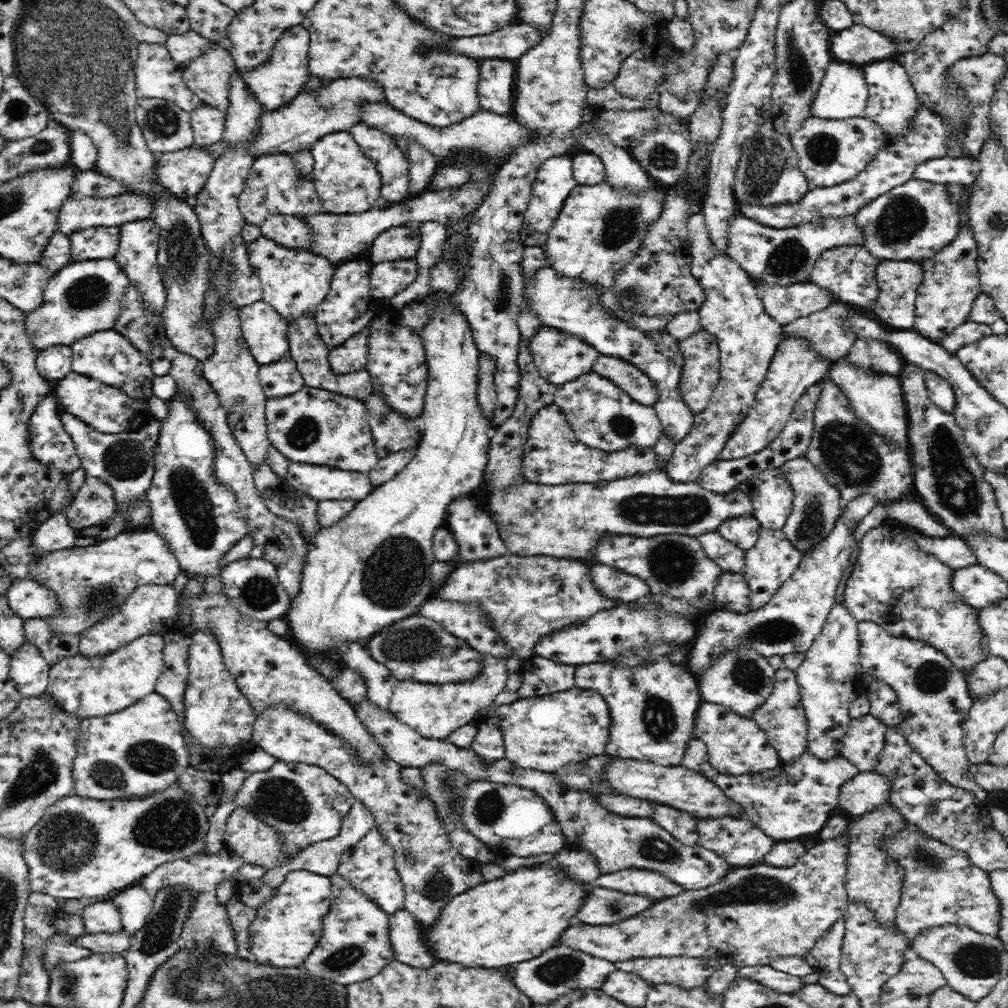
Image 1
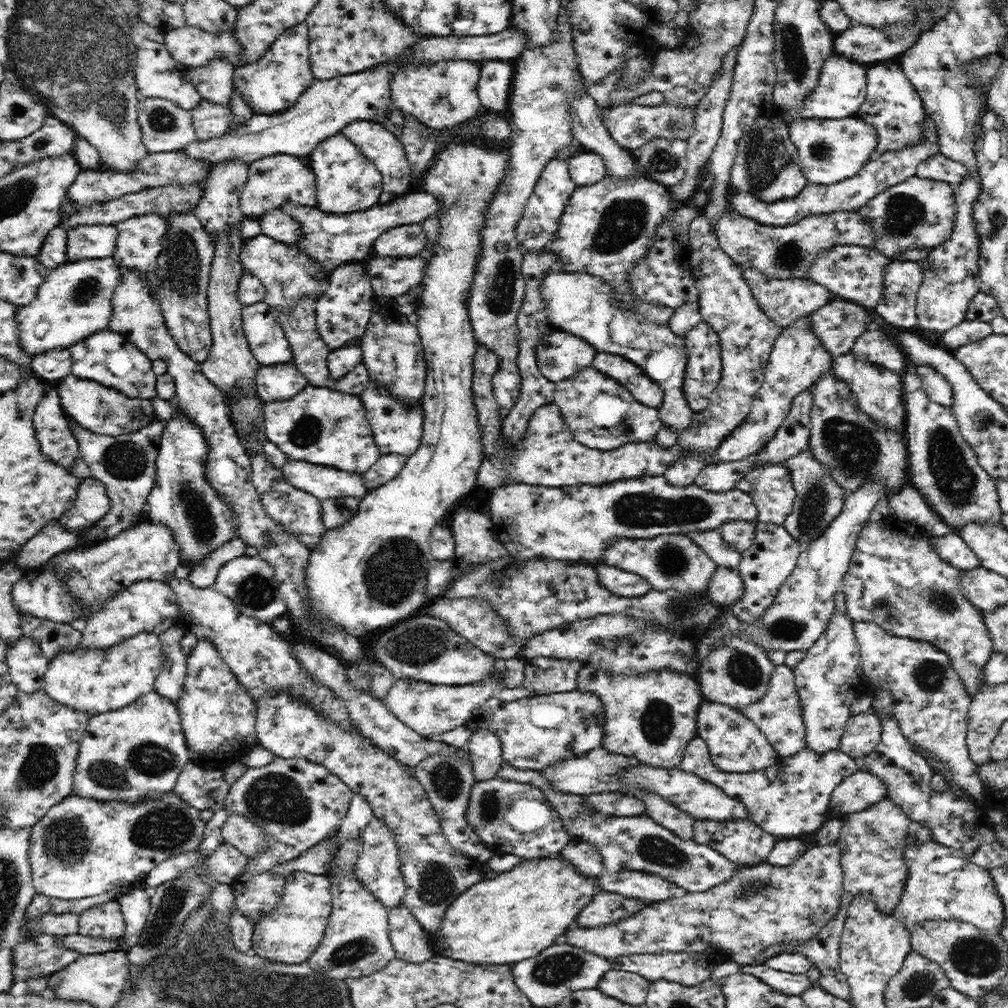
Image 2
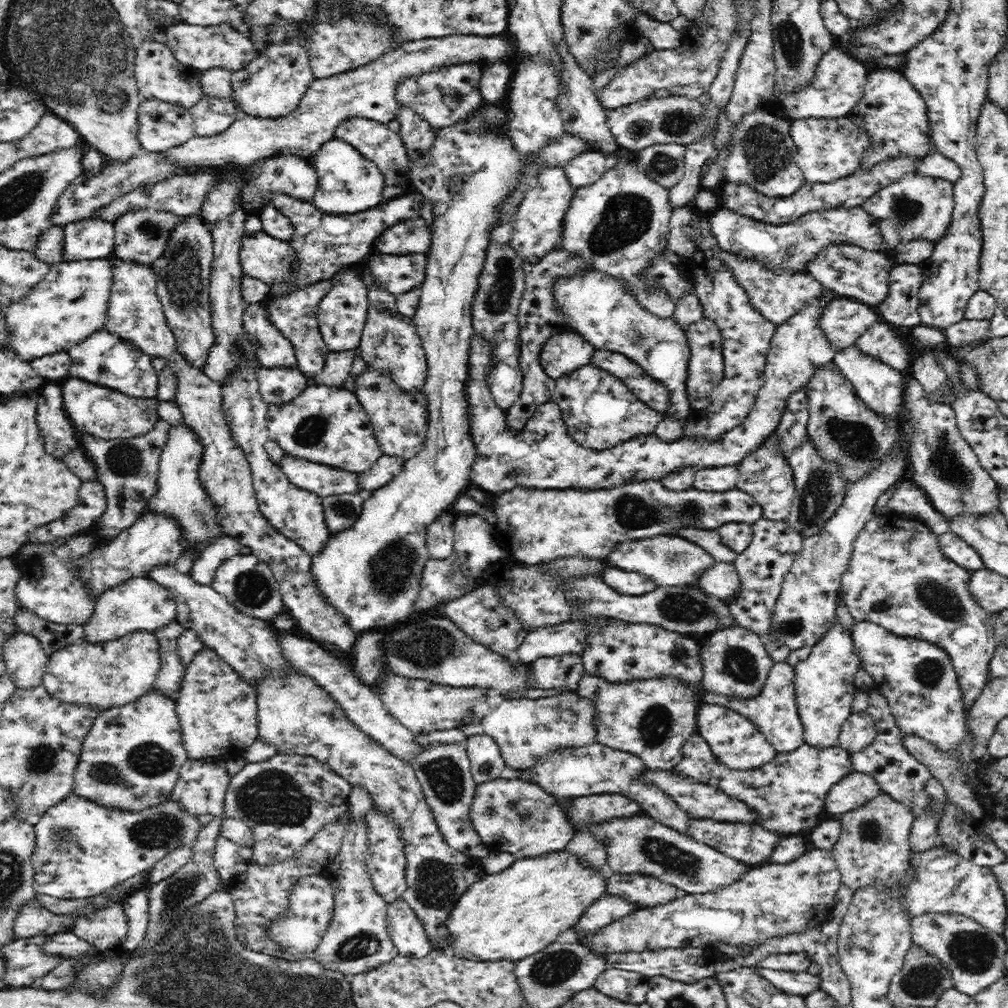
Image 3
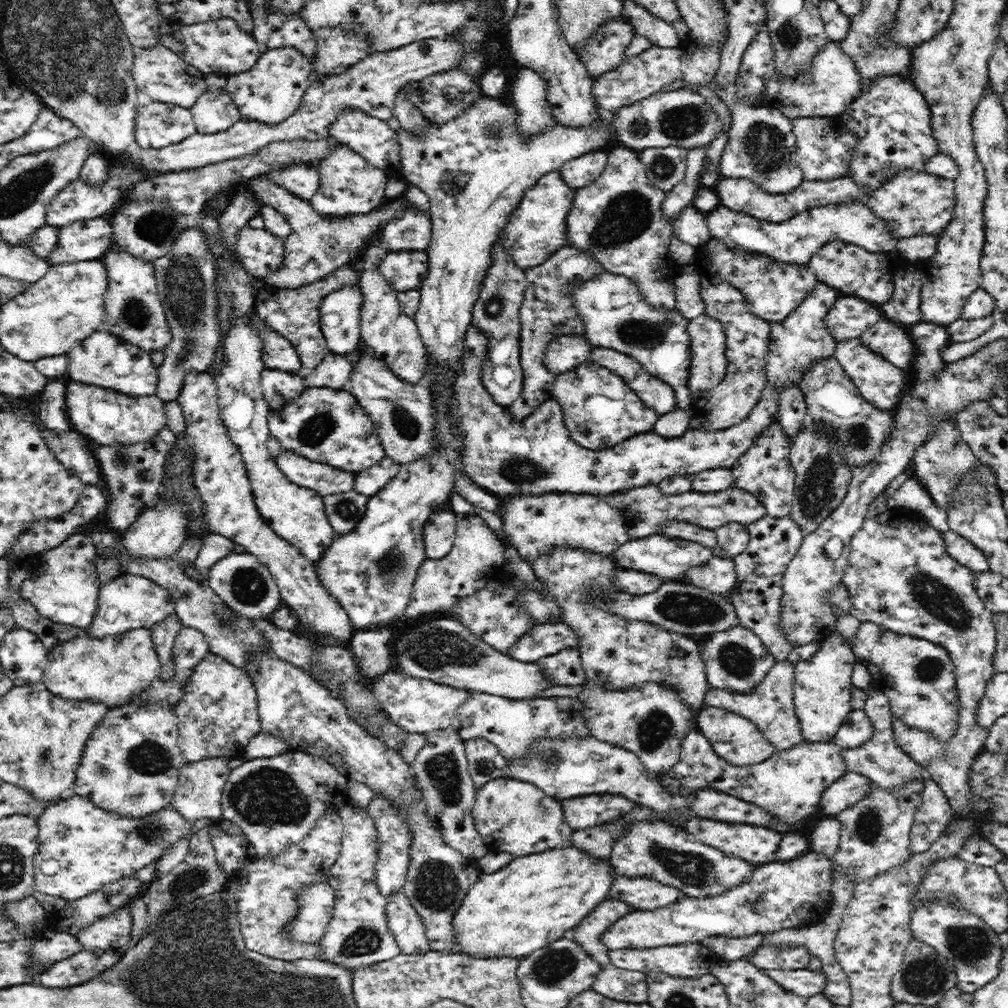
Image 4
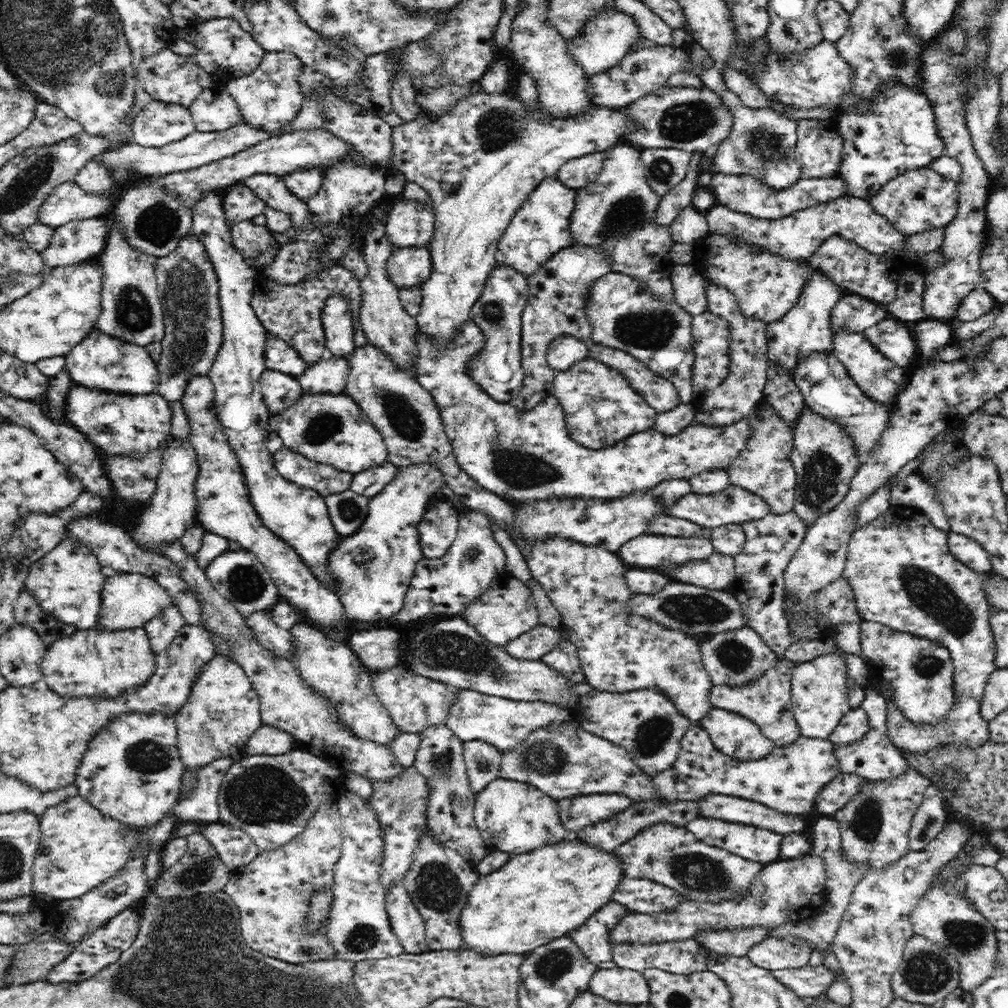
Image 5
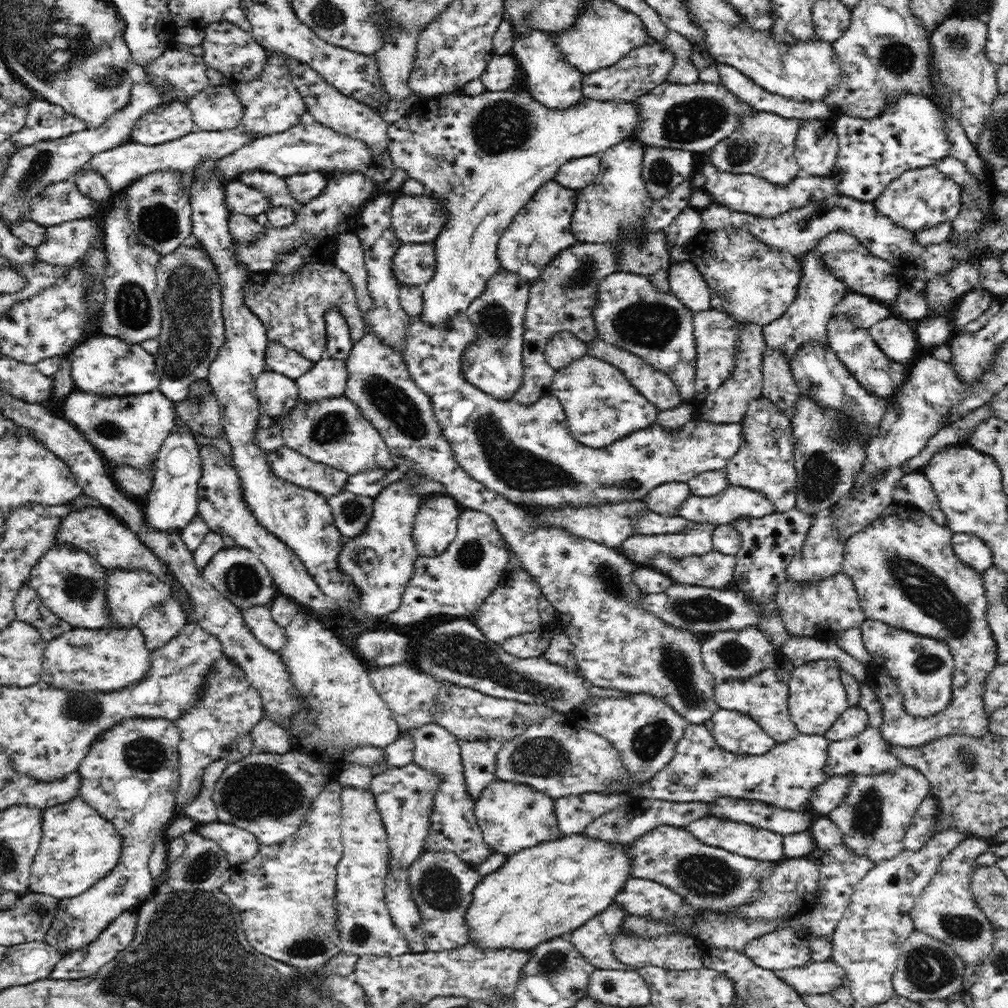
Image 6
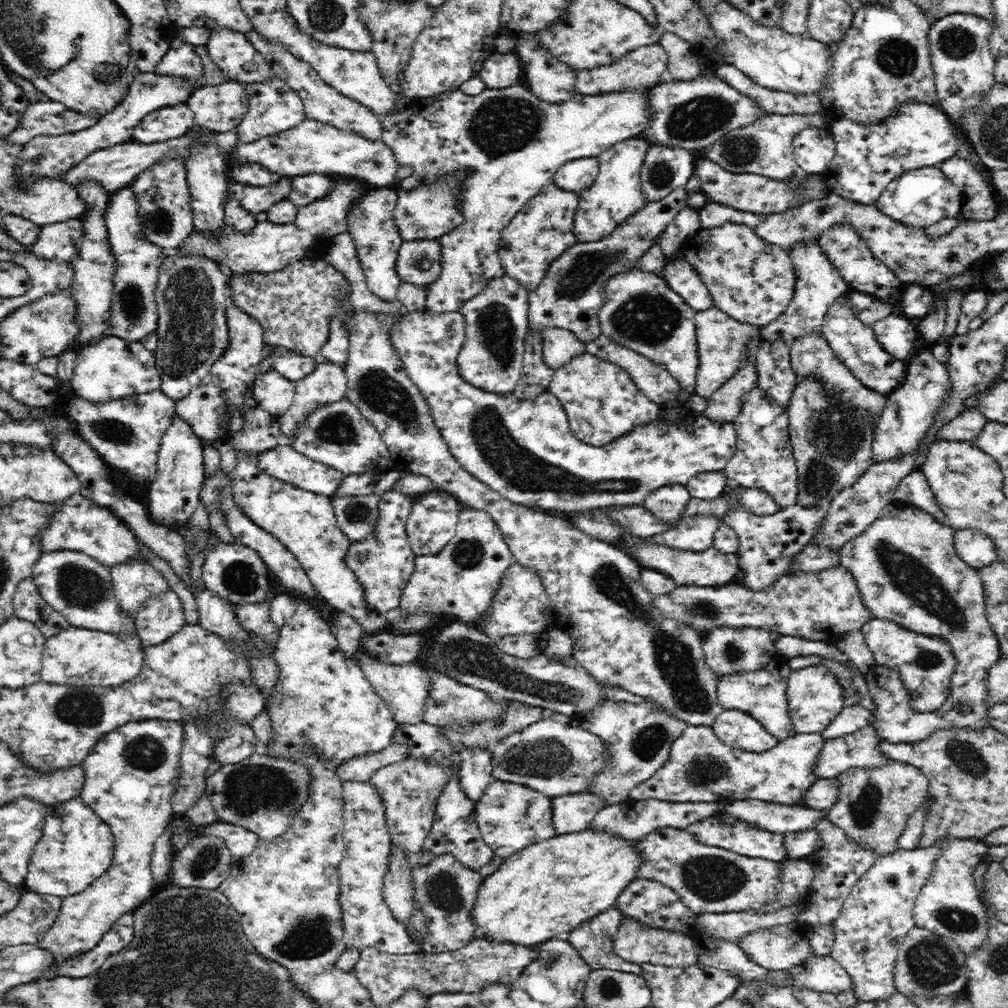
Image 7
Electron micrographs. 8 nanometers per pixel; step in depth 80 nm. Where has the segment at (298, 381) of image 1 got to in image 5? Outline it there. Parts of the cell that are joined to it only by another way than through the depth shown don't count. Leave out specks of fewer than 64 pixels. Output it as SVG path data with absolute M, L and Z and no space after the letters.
M269 369L261 375L259 387L269 416L285 414L304 396L295 378Z

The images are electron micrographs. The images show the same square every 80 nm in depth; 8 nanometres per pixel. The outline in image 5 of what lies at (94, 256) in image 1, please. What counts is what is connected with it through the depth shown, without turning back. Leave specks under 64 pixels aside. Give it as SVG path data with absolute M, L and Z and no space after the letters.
M103 217L76 219L54 227L48 243L39 253L49 269L78 265L100 253L105 238Z

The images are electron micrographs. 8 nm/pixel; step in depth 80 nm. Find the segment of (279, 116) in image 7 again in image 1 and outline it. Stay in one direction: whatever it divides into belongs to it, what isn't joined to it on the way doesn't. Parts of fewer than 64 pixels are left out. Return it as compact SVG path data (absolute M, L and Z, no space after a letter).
M303 23L286 29L270 50L270 56L248 69L237 70L236 77L246 87L246 93L258 101L259 108L264 112L274 112L286 108L297 94L306 90L312 76L309 71L309 30Z

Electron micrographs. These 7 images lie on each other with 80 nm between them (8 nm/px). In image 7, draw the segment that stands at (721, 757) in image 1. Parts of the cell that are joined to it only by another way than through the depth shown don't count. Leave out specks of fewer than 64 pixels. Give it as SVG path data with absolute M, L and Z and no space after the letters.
M726 709L717 718L713 729L718 738L744 750L770 750L779 741L757 718L743 710Z

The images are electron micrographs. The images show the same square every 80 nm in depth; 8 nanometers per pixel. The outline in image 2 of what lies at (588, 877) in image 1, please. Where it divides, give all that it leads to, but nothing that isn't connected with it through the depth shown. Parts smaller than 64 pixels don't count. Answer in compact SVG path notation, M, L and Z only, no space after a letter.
M574 837L560 854L564 854L566 859L574 862L584 874L590 874L590 876L600 876L604 868L602 852L590 841L586 841L586 838Z

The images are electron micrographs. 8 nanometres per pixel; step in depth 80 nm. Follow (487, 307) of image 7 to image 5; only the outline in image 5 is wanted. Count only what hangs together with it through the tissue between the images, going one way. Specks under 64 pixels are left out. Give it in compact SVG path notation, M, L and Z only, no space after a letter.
M506 266L498 268L488 277L480 298L471 306L469 317L482 331L483 345L470 356L467 374L475 385L498 402L512 401L522 389L525 373L522 367L521 318L528 304L528 279L516 269Z

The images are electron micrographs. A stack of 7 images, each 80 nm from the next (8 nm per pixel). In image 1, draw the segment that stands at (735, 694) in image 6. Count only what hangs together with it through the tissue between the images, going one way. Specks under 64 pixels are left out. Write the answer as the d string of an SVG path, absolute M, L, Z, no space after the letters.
M784 666L775 669L770 694L750 711L750 718L766 733L768 742L777 750L781 760L795 760L806 752L807 724L797 680L793 670Z

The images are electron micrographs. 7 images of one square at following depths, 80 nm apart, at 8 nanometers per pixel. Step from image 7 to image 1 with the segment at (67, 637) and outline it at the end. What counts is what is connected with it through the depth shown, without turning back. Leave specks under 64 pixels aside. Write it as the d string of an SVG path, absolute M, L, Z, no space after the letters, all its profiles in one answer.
M142 634L130 642L123 643L116 650L102 652L100 654L66 654L50 666L47 674L48 682L46 693L54 702L64 710L72 714L79 713L82 718L102 716L114 711L124 710L127 706L138 702L143 696L155 691L155 684L158 676L165 668L164 664L164 639L158 634Z

